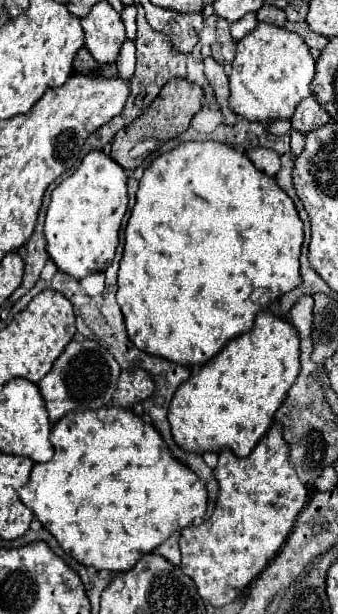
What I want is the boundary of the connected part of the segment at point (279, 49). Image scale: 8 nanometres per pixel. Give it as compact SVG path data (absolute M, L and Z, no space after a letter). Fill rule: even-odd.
M258 22L256 28L246 34L236 48L230 74L230 108L250 122L272 122L274 118L292 118L296 104L310 96L310 82L314 80L314 58L308 52L306 42L286 28L272 26L268 22Z

